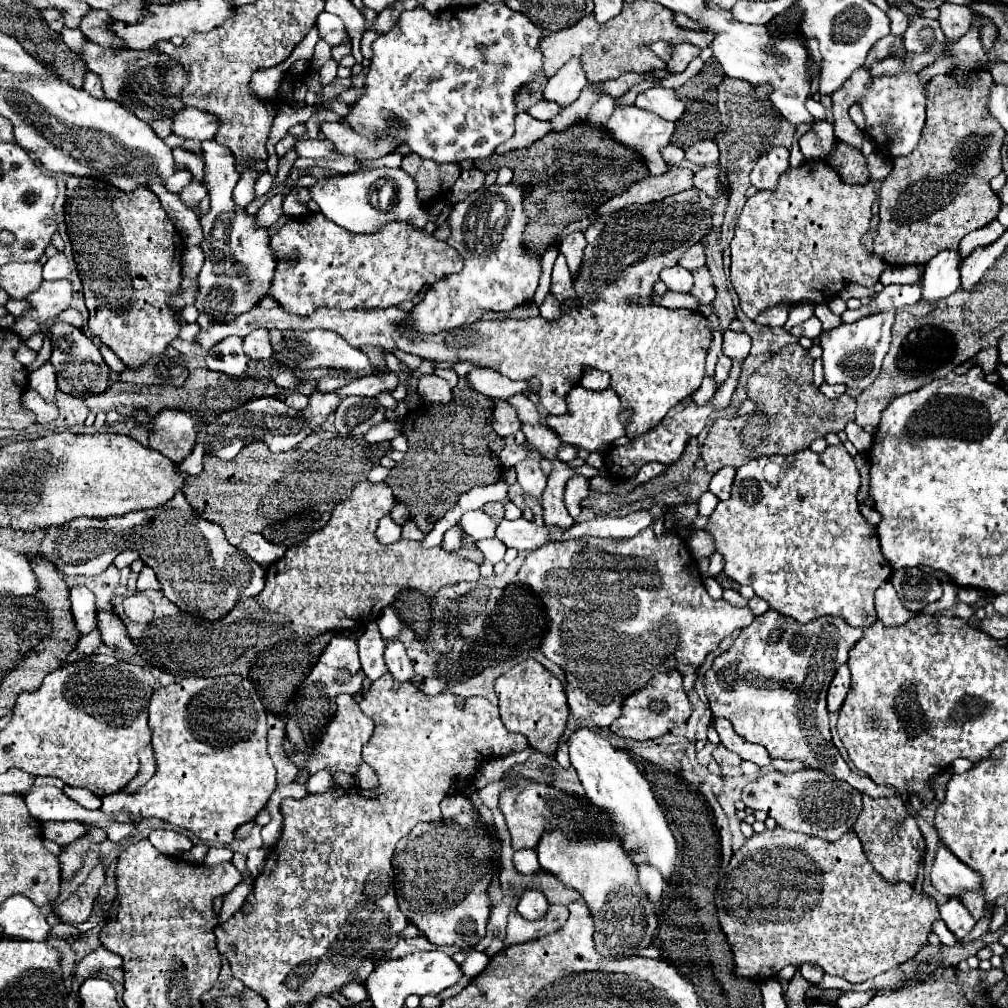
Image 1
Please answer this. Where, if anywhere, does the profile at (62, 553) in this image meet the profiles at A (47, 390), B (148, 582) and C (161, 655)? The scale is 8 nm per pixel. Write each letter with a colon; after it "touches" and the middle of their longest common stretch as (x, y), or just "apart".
A: apart
B: touches (155, 575)
C: touches (223, 615)

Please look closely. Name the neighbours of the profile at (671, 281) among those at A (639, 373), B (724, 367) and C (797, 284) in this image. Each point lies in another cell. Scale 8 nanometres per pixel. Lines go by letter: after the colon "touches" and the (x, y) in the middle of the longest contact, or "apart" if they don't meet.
A: touches (664, 268)
B: apart
C: apart

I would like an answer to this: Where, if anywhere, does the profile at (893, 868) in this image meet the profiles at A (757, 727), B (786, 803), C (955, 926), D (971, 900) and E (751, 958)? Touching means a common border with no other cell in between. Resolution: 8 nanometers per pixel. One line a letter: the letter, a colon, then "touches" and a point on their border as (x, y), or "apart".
A: touches (877, 797)
B: touches (859, 813)
C: apart
D: apart
E: touches (873, 866)

